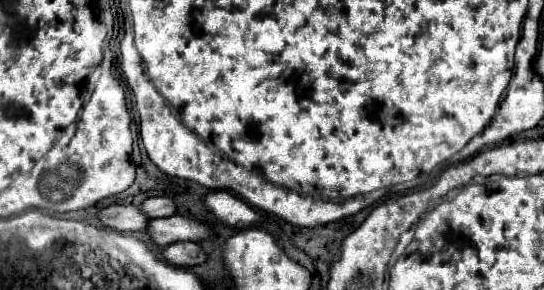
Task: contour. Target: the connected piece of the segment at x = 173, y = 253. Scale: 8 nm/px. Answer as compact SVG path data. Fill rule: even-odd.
M182 241L182 243L168 245L164 249L164 259L178 267L194 267L194 265L202 265L206 261L206 253L202 251L202 247L198 243Z

